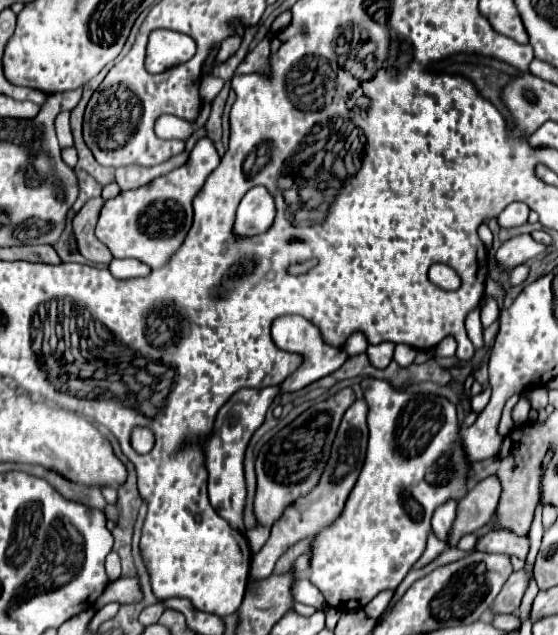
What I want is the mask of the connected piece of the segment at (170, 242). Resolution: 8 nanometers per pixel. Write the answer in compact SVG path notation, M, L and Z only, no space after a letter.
M199 139L191 151L189 161L183 167L169 171L163 177L153 179L149 185L121 191L117 197L105 201L97 227L95 237L107 245L113 257L133 257L157 269L165 265L171 255L181 247L193 219L191 201L203 187L205 179L211 171L219 165L219 153L211 139Z

